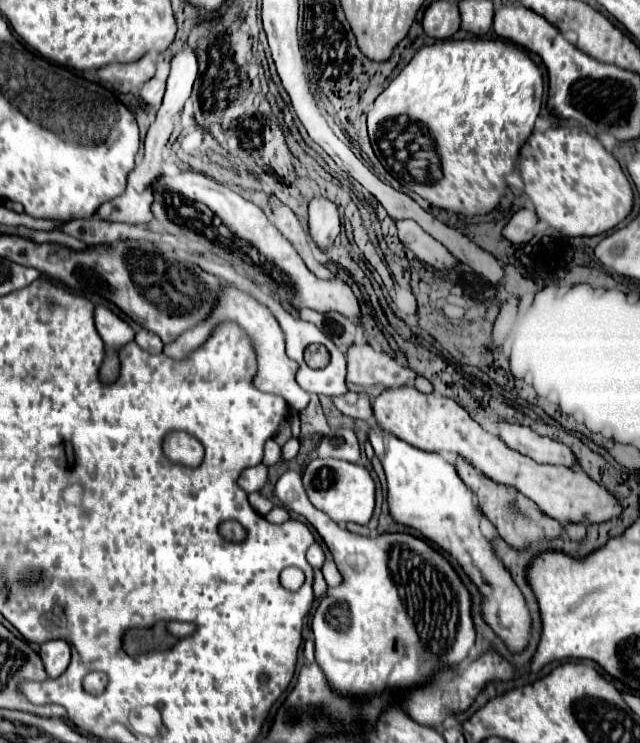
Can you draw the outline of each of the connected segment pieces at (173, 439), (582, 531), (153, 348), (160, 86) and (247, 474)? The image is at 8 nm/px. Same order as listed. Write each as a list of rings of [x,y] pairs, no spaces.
[[[178,430],[166,434],[162,442],[162,450],[166,458],[188,468],[196,468],[204,458],[204,446],[192,434]]]
[[[582,523],[565,524],[564,529],[567,535],[576,542],[582,542],[587,534],[587,528]]]
[[[144,328],[136,332],[136,344],[138,344],[142,350],[150,352],[150,354],[160,354],[162,348],[164,348],[162,340],[160,340],[156,334],[152,334],[152,332],[144,330]]]
[[[152,78],[152,80],[148,80],[148,82],[144,84],[144,88],[140,90],[140,98],[142,98],[146,104],[158,108],[158,106],[162,104],[164,88],[166,88],[166,82],[162,82],[162,80],[158,80],[158,78]]]
[[[258,464],[258,466],[246,468],[246,470],[238,476],[238,482],[240,482],[242,490],[250,494],[250,492],[258,492],[258,490],[264,486],[266,476],[268,476],[266,466],[264,466],[264,464]]]

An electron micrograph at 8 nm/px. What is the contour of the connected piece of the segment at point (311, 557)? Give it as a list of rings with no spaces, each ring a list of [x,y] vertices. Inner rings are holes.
[[[312,544],[310,550],[308,550],[308,562],[314,566],[314,568],[322,568],[324,564],[324,552],[318,544]]]

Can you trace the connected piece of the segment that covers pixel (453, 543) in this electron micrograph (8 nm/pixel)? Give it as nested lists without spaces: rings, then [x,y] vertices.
[[[386,436],[386,454],[382,466],[388,480],[388,512],[398,524],[418,530],[426,540],[438,544],[448,552],[478,588],[482,596],[482,620],[502,638],[512,654],[520,654],[528,648],[532,616],[526,600],[506,570],[504,562],[496,556],[490,540],[486,540],[478,528],[482,514],[474,504],[470,488],[462,482],[456,468],[436,452],[426,452],[402,442],[396,436]]]

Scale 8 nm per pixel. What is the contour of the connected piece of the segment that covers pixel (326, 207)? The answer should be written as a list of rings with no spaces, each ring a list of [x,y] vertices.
[[[314,198],[310,202],[310,236],[314,244],[322,250],[328,250],[338,234],[340,234],[340,218],[336,206],[330,200]]]

